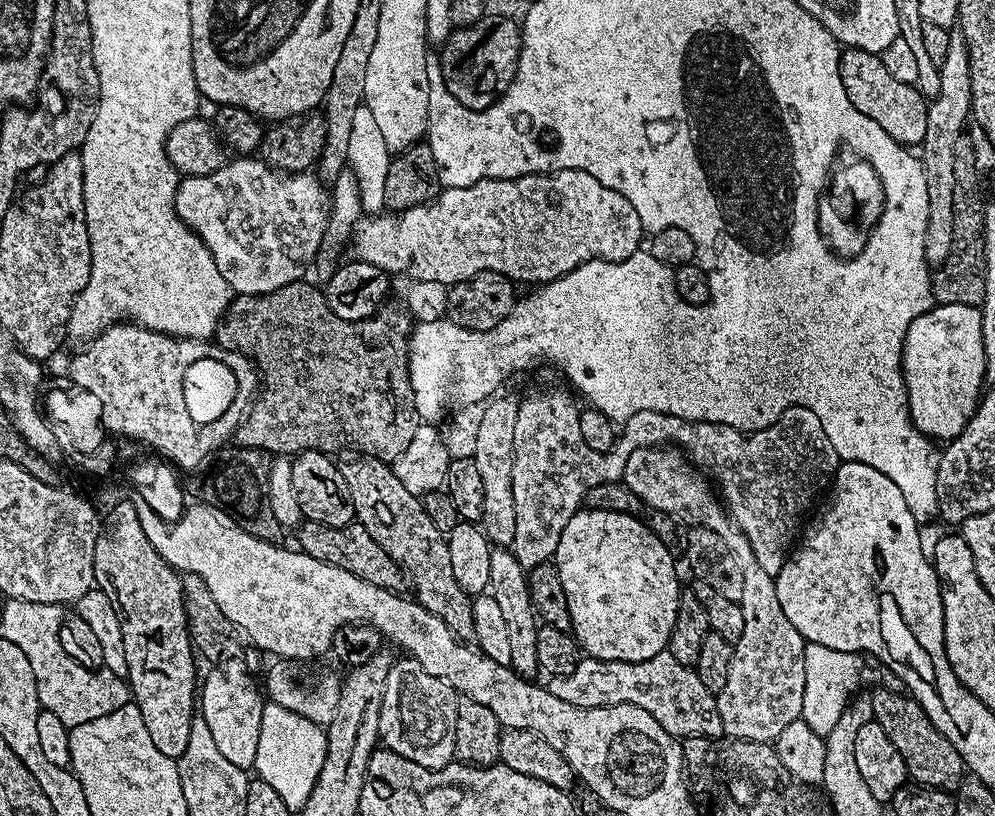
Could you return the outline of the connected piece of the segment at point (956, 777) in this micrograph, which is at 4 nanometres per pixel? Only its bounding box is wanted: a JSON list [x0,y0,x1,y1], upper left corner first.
[871,687,966,793]

